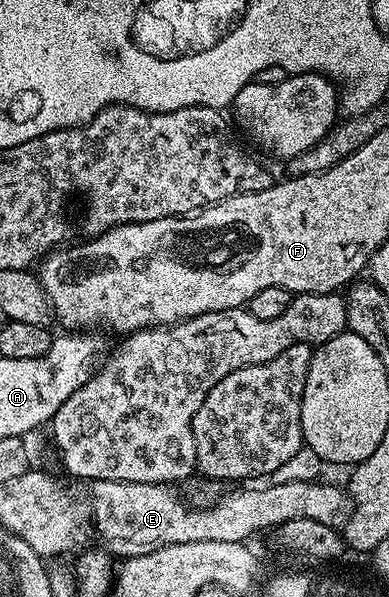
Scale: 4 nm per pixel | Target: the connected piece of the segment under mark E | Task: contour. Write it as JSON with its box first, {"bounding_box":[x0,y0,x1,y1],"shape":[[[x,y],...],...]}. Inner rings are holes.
{"bounding_box":[89,479,347,558],"shape":[[[314,479],[286,484],[270,483],[269,488],[245,486],[242,492],[226,491],[216,502],[205,502],[189,509],[190,505],[184,499],[181,501],[172,492],[172,487],[163,484],[95,480],[89,492],[89,516],[93,519],[98,538],[105,543],[102,544],[104,551],[117,558],[151,554],[163,546],[187,542],[239,544],[248,541],[248,536],[260,528],[273,530],[278,524],[291,522],[295,518],[311,518],[336,525],[347,512],[346,493],[342,489],[340,492],[333,484],[321,483]]]}

